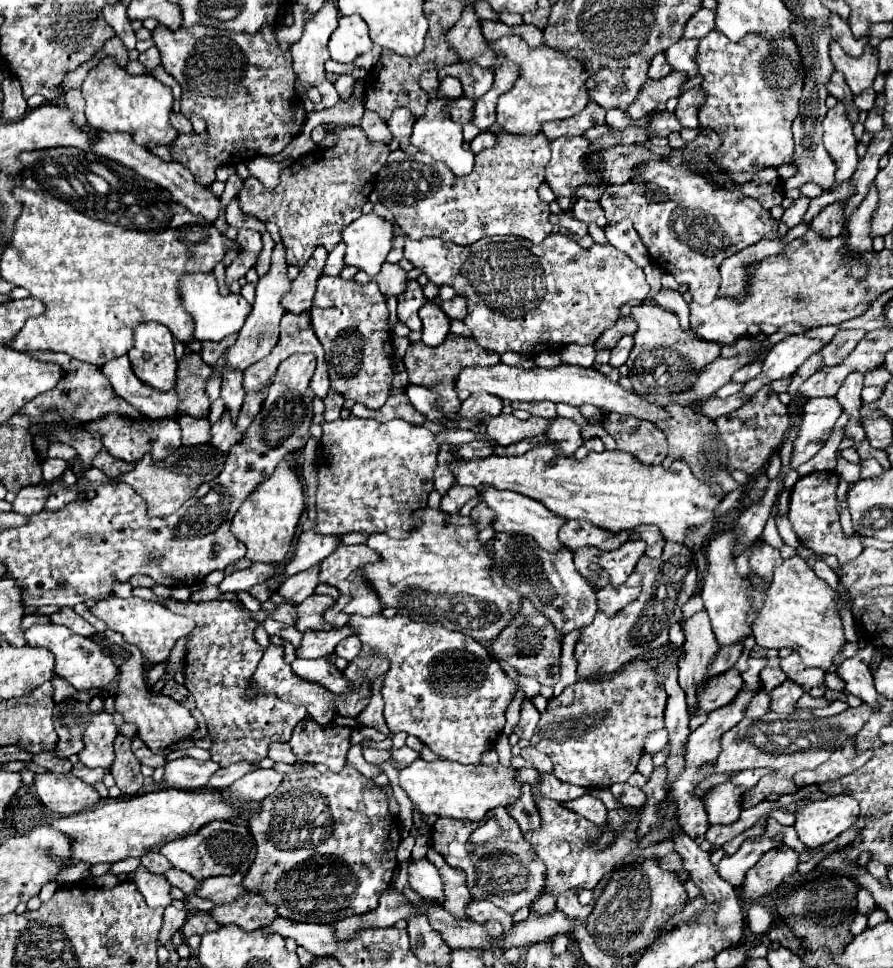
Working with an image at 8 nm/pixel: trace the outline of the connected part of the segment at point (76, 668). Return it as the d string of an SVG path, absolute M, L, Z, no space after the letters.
M46 624L46 626L30 626L26 632L26 642L28 646L38 646L46 648L56 656L56 676L68 680L76 690L90 690L90 688L106 688L116 680L116 664L112 662L110 656L104 656L100 646L84 636L78 636L70 632L66 626L56 626L56 624Z

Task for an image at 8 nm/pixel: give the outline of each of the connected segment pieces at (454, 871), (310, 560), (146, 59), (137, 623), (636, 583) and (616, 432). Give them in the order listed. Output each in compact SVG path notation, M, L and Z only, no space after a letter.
M434 848L428 850L426 858L440 870L440 876L444 878L444 904L442 904L442 908L448 910L456 920L470 920L464 914L464 906L468 906L468 902L472 902L470 890L466 888L464 870L448 866L444 862L444 856L440 852L436 852Z
M312 530L302 532L296 546L296 556L286 564L282 580L322 562L326 556L330 556L338 548L338 544L340 544L340 536L334 536L334 534L322 536Z
M152 46L150 50L146 50L146 52L142 52L140 56L138 56L138 60L146 66L146 70L150 72L150 70L154 70L158 64L160 64L160 52L156 50L156 46Z
M110 596L104 600L98 600L94 608L90 608L90 612L104 620L108 624L110 630L116 630L118 634L124 636L124 640L128 644L134 644L140 648L140 652L144 654L144 658L150 664L158 664L164 662L172 650L172 646L182 638L188 636L194 630L194 620L174 614L168 608L164 608L160 602L154 600L142 600L136 596L130 598L118 598L118 596Z
M634 570L628 576L628 580L624 584L620 584L620 588L606 586L606 588L598 590L596 594L598 594L598 610L612 616L638 598L638 594L640 594L640 574Z
M606 414L602 428L616 440L618 450L632 454L638 462L644 464L662 464L668 456L668 442L664 432L646 420L624 418L620 414Z

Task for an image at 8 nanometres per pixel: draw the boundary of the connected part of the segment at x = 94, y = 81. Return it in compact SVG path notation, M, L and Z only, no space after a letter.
M110 56L102 60L84 80L82 94L86 100L86 120L98 130L126 132L134 138L136 144L170 144L178 132L170 124L172 110L172 90L158 82L150 74L132 76Z

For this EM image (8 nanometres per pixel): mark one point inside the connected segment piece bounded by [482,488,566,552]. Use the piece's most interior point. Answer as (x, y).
(517, 514)

